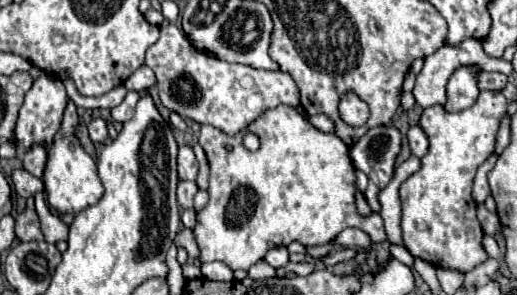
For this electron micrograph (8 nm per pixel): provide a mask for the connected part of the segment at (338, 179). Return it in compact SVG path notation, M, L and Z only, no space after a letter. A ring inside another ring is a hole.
M287 105L267 109L237 135L227 135L211 125L201 125L199 145L205 149L211 165L211 181L207 189L209 203L197 213L197 225L193 229L203 263L223 261L231 271L247 271L263 259L273 245L287 247L293 241L299 241L305 247L323 245L353 225L373 225L373 239L377 239L377 243L385 241L381 217L375 213L361 217L355 209L355 167L349 157L349 147L339 137L317 131L301 113L297 113L297 109ZM247 131L253 131L261 141L261 147L255 153L243 147L243 135ZM227 145L233 149L227 151Z

